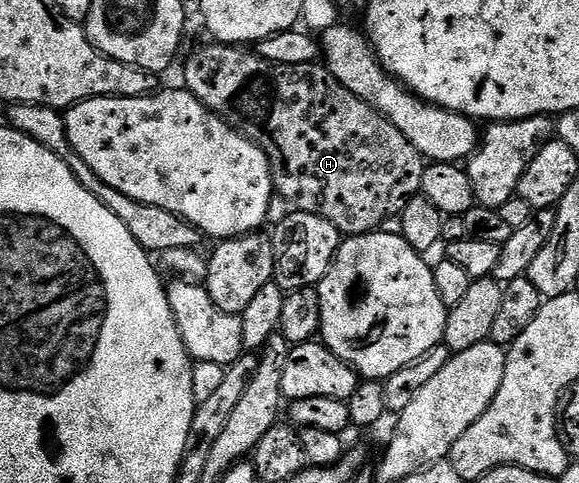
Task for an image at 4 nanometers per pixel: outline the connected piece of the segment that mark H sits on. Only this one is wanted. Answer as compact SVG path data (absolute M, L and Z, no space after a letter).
M218 42L210 43L205 45L204 48L197 49L188 58L187 65L183 68L184 82L182 81L182 83L185 85L186 91L193 93L210 112L214 112L215 115L227 121L232 128L254 142L265 153L268 162L271 164L271 179L274 191L278 195L280 192L291 203L290 207L294 211L317 214L321 218L333 222L333 226L337 226L337 230L344 237L364 236L367 232L382 229L386 220L398 217L403 213L410 200L414 196L420 195L423 187L423 169L425 167L423 155L415 149L413 142L409 142L409 138L405 138L405 134L401 134L401 130L397 130L397 126L393 126L391 120L381 115L372 104L367 104L361 98L357 98L357 94L345 90L345 86L341 86L341 82L335 80L326 67L314 63L301 64L298 68L290 68L284 64L271 64L268 60L262 60L254 51L244 50L239 46Z

